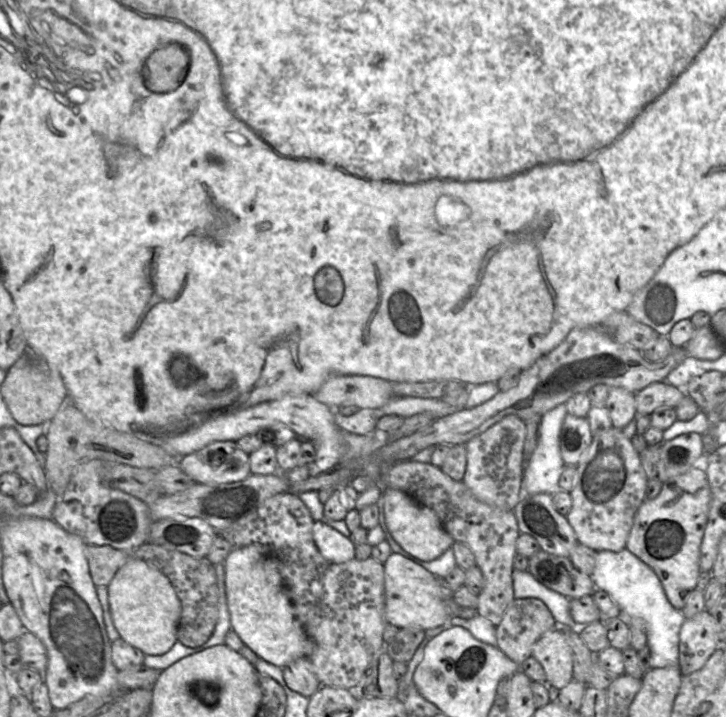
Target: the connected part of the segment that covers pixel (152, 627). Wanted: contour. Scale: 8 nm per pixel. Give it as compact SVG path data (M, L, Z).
M130 559L114 575L108 589L113 624L120 637L145 655L163 655L178 641L181 603L170 581L144 561Z

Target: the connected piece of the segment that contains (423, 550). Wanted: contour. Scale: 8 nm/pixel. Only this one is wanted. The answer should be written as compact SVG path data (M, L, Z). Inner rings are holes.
M386 488L384 491L386 525L403 550L422 561L433 561L454 544L454 539L444 529L438 515L403 491Z

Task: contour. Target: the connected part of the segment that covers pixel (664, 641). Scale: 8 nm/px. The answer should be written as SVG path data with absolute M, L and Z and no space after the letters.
M625 548L620 552L597 552L590 577L596 589L607 592L622 613L631 619L644 621L647 646L651 652L651 668L679 666L680 630L686 618L670 604L655 572Z

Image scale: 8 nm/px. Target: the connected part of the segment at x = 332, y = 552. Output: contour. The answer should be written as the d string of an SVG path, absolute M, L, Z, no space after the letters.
M322 521L314 522L313 539L321 555L332 563L344 563L355 558L355 545L350 538Z

